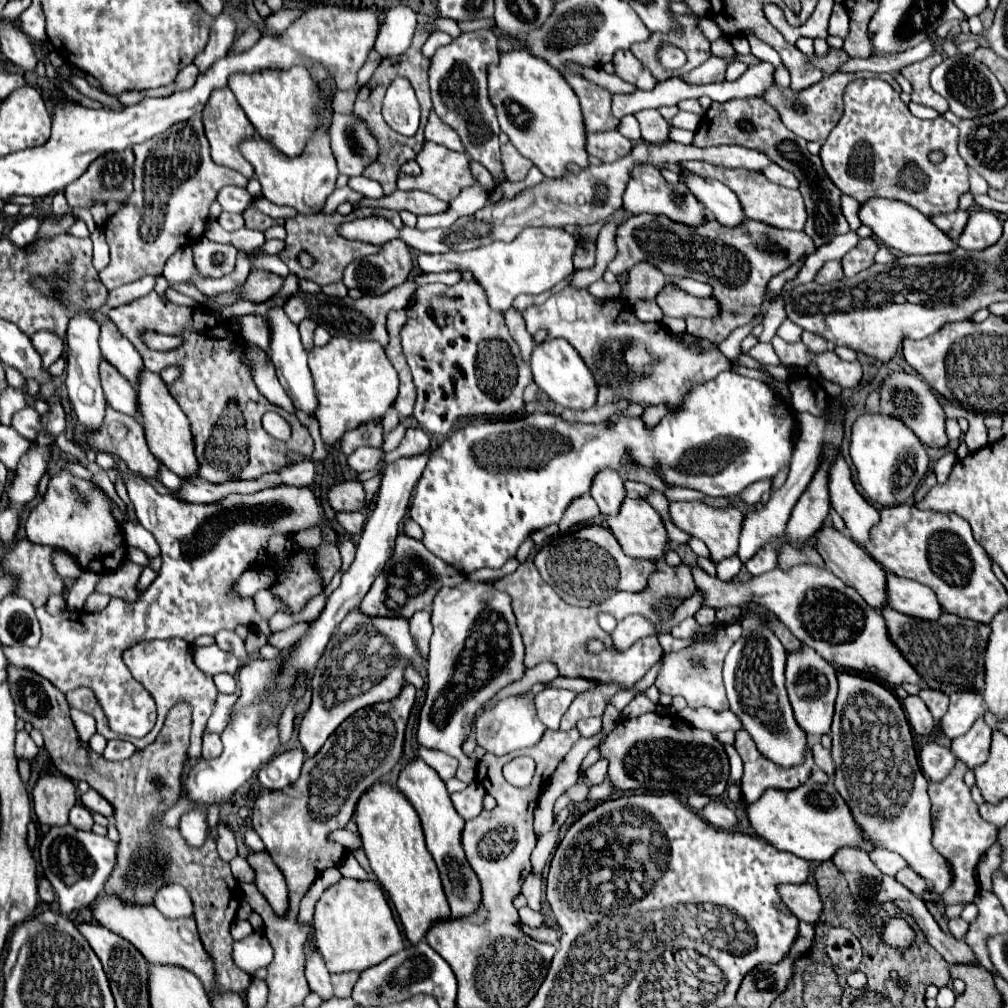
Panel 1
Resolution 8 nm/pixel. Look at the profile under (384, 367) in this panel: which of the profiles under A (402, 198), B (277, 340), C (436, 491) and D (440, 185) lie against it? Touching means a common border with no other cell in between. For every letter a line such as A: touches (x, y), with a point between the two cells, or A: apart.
A: apart
B: touches (313, 382)
C: apart
D: apart

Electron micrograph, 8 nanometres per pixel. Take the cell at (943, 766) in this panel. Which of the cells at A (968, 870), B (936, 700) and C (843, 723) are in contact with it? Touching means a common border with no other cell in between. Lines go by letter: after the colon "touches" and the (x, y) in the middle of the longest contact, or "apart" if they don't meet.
A: touches (946, 774)
B: apart
C: touches (920, 768)

